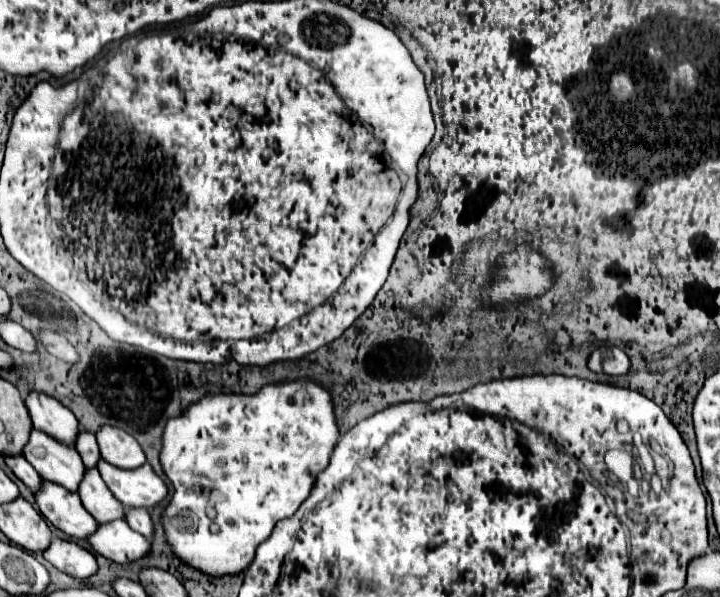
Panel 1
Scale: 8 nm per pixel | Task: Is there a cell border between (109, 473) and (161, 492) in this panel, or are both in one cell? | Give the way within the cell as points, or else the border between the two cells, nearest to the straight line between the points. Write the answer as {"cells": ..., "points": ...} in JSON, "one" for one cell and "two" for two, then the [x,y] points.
{"cells":"one","points":[[159,494]]}

